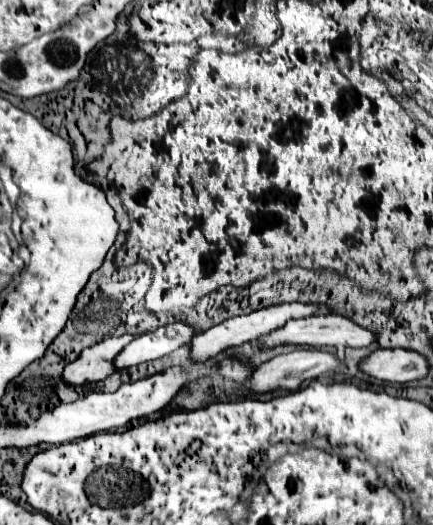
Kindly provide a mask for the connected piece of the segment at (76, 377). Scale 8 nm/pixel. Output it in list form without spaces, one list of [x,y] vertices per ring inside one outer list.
[[[121,335],[121,337],[107,337],[101,343],[95,343],[81,351],[81,355],[67,363],[63,367],[63,383],[67,385],[87,385],[107,379],[115,373],[111,367],[111,359],[129,343],[129,339],[135,339],[133,335]]]

